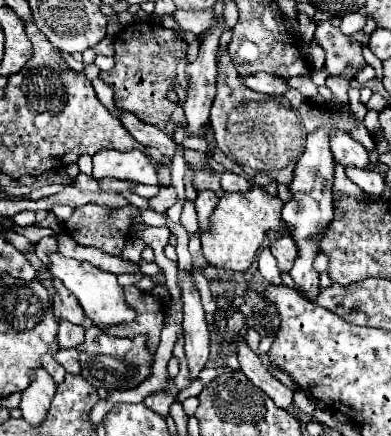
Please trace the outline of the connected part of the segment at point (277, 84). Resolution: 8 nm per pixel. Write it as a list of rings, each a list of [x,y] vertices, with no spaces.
[[[256,73],[256,75],[248,75],[248,77],[240,77],[240,81],[242,81],[242,85],[246,85],[252,91],[258,91],[264,95],[274,95],[274,97],[282,95],[288,89],[284,79],[274,77],[270,73]]]

